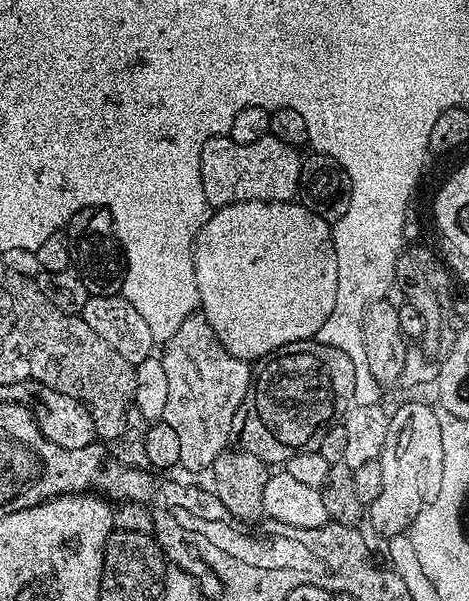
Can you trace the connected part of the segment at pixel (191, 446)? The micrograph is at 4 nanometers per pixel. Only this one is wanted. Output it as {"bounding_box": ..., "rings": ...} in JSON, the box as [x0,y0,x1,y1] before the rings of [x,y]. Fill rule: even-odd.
{"bounding_box":[160,314,251,472],"rings":[[[194,314],[186,318],[183,326],[171,334],[171,338],[164,341],[165,352],[160,353],[163,369],[167,374],[168,397],[163,423],[175,430],[179,438],[180,467],[189,472],[201,472],[212,469],[215,458],[226,451],[229,440],[229,431],[234,431],[235,421],[242,411],[245,395],[249,392],[251,379],[251,364],[248,360],[240,360],[235,354],[231,354],[219,342],[215,330],[200,314]]]}

